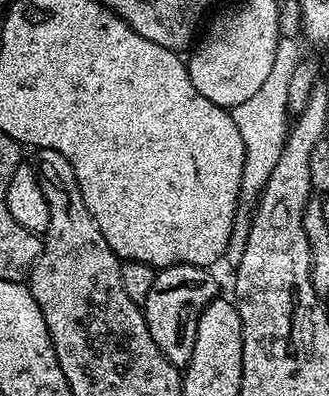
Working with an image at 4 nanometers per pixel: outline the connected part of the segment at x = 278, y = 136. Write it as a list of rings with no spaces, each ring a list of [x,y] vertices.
[[[279,37],[276,60],[272,60],[272,68],[268,71],[264,84],[260,84],[260,89],[254,95],[248,96],[244,104],[233,107],[234,123],[236,128],[240,128],[240,140],[244,140],[244,172],[240,195],[243,203],[253,203],[261,195],[286,143],[292,125],[292,115],[288,108],[288,84],[292,84],[292,72],[296,72],[296,64],[300,61],[298,44],[298,38]]]

